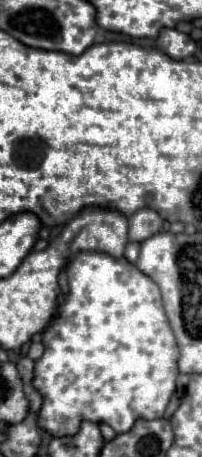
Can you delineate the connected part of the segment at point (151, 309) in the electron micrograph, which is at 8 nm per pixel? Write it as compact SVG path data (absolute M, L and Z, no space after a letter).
M80 252L72 264L68 264L66 268L66 276L68 276L68 284L70 284L70 294L68 298L64 296L58 296L58 320L54 326L50 326L46 332L44 332L44 344L46 344L46 352L40 360L36 360L36 390L44 396L44 402L42 402L42 408L40 408L40 426L44 430L48 430L52 436L66 436L66 434L76 434L76 428L80 424L80 420L92 420L92 422L108 422L116 434L120 432L128 432L128 428L132 428L132 424L142 416L146 420L152 420L156 416L162 416L164 414L164 408L170 400L170 396L174 394L176 390L176 376L178 376L178 366L176 366L176 360L178 360L178 346L176 346L176 340L174 340L174 332L168 324L168 318L164 314L164 308L162 308L162 298L160 298L160 290L158 286L148 278L144 276L134 264L126 262L124 258L116 260L108 254L98 254L98 252Z

